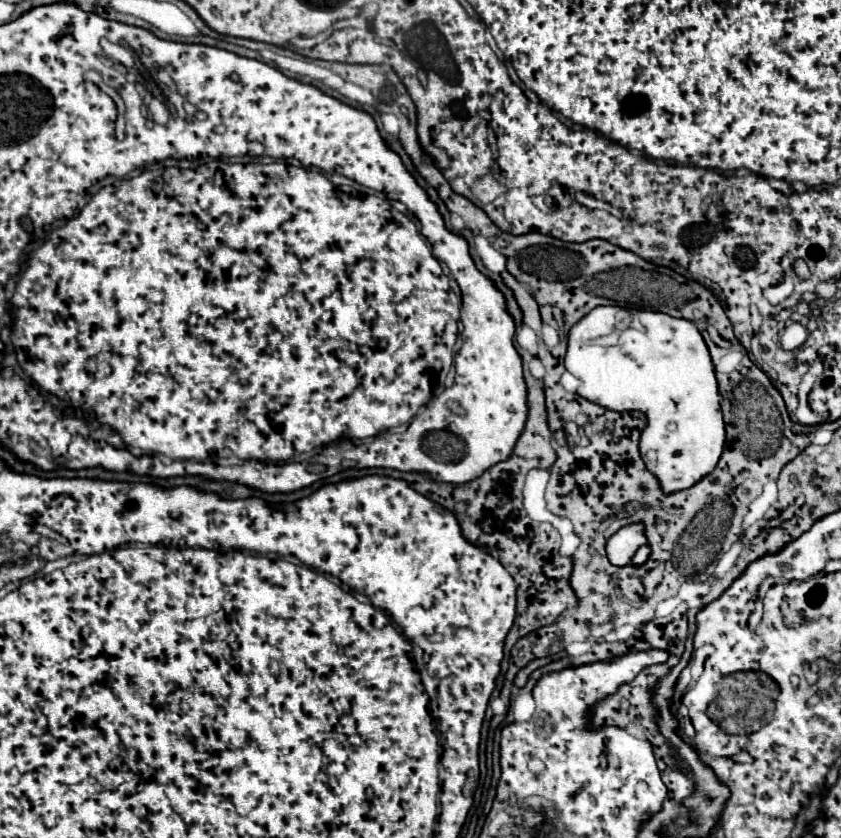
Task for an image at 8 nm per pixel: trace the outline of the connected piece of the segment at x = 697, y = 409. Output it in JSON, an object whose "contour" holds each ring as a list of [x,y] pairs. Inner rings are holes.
{"contour":[[[597,306],[593,308],[587,316],[583,316],[569,332],[569,344],[567,344],[567,354],[565,354],[565,368],[579,380],[579,388],[577,388],[577,394],[589,402],[595,402],[607,410],[639,410],[647,416],[647,426],[641,434],[641,454],[643,454],[643,460],[647,464],[647,468],[659,478],[661,486],[663,486],[663,492],[665,494],[671,494],[675,490],[683,490],[683,488],[689,488],[693,486],[695,482],[699,482],[703,476],[707,476],[709,472],[713,472],[713,468],[717,466],[721,454],[723,454],[723,446],[725,446],[725,422],[723,422],[723,414],[721,414],[721,394],[717,390],[717,380],[715,380],[715,370],[713,370],[713,364],[711,364],[711,356],[709,356],[709,350],[707,350],[707,344],[703,340],[703,336],[699,334],[697,326],[689,320],[683,320],[683,318],[673,318],[673,316],[667,316],[667,314],[661,314],[661,312],[643,312],[641,319],[641,311],[631,313],[627,311],[640,311],[640,310],[627,310],[619,306]],[[618,312],[618,317],[622,315],[622,318],[626,318],[631,315],[634,321],[621,332],[618,336],[618,329],[615,328],[615,314]],[[653,450],[655,452],[655,460],[647,460],[647,452]]]}

